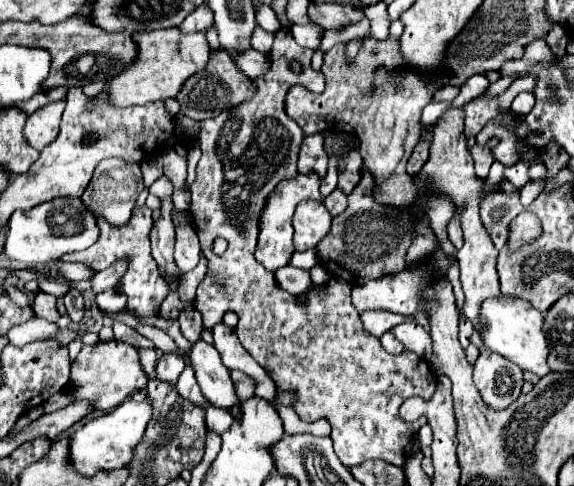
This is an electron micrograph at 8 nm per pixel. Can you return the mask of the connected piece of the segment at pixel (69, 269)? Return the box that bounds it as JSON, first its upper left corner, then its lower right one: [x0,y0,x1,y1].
[55,260,95,282]

